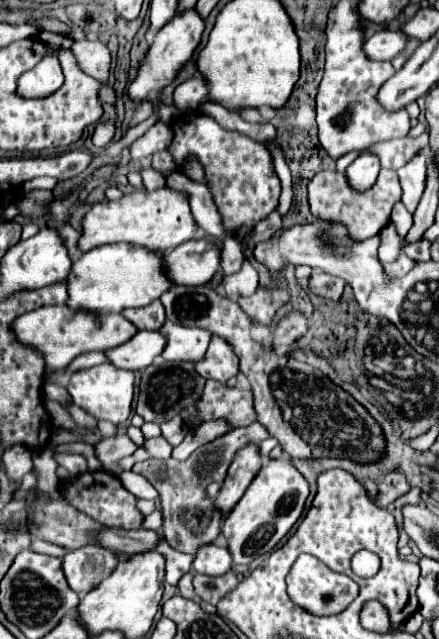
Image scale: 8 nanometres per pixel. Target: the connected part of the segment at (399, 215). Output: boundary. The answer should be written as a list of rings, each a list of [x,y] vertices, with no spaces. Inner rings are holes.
[[[397,203],[397,207],[393,209],[393,215],[391,215],[391,221],[393,221],[399,237],[405,239],[405,235],[409,233],[409,229],[413,225],[413,217],[405,211],[405,205],[403,203]]]

